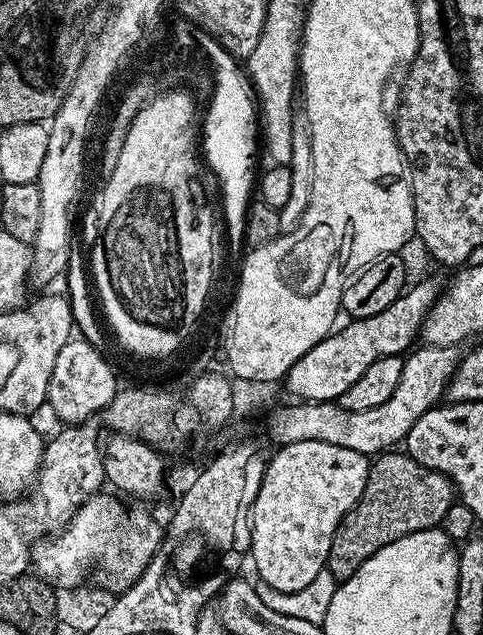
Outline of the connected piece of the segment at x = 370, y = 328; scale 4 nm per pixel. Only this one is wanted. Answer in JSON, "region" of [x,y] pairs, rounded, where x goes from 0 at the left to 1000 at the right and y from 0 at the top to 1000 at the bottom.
{"region":[[[903,439],[857,446],[820,469],[816,480],[791,487],[791,493],[714,507],[712,517],[706,513],[689,520],[685,528],[658,537],[650,550],[617,562],[592,592],[592,605],[596,603],[596,616],[605,625],[640,635],[702,630],[704,622],[716,619],[716,613],[725,613],[725,606],[733,606],[733,600],[741,600],[741,594],[749,594],[749,587],[758,587],[766,575],[774,575],[774,569],[801,559],[834,561],[863,539],[870,515],[915,457],[915,446]]]}

